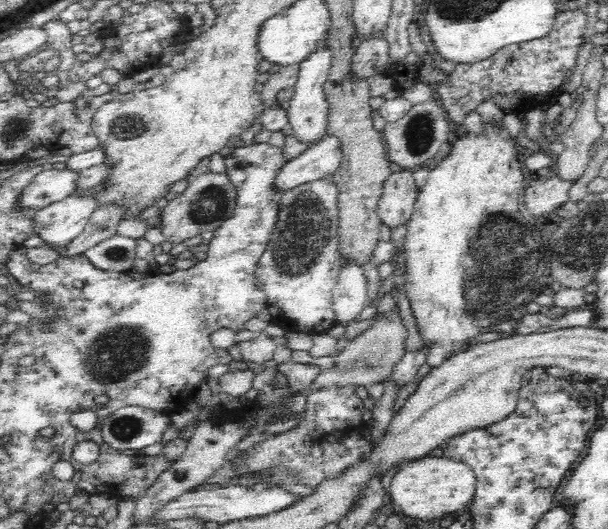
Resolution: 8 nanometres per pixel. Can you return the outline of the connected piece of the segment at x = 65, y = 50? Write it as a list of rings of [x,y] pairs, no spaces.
[[[52,19],[44,23],[42,28],[47,32],[48,39],[43,47],[39,49],[58,51],[60,64],[52,71],[59,78],[60,86],[68,83],[69,70],[72,69],[76,60],[76,52],[72,45],[72,34],[68,30],[67,24],[59,19]]]

